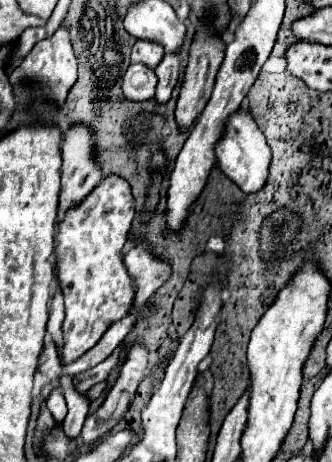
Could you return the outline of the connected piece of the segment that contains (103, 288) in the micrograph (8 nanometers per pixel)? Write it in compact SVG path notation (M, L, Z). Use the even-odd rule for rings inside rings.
M116 174L106 176L100 180L100 184L82 200L82 204L76 204L66 212L66 216L58 222L56 230L56 244L54 244L54 272L58 286L62 288L64 300L66 300L66 318L62 322L62 334L64 334L64 348L62 348L62 362L70 364L78 360L82 354L86 354L94 344L102 338L102 334L116 322L122 320L134 302L134 288L132 278L128 276L124 262L122 262L122 248L128 242L128 232L134 220L134 196L130 184Z

